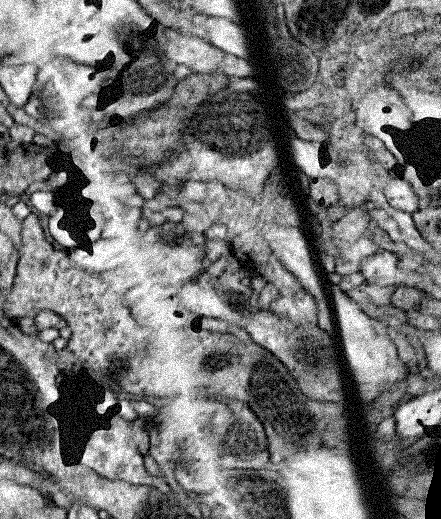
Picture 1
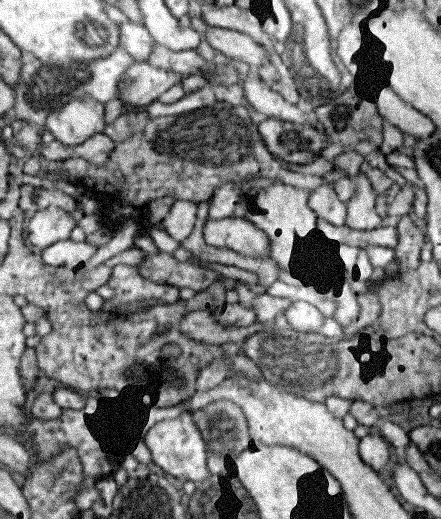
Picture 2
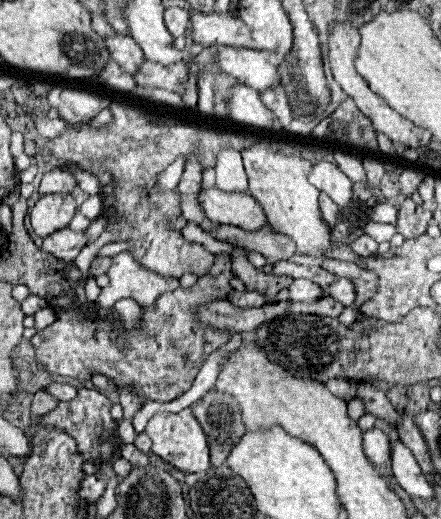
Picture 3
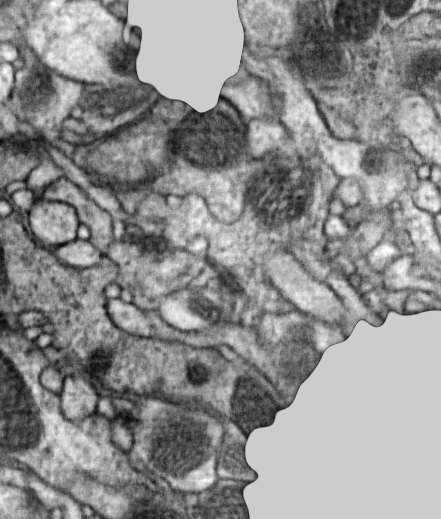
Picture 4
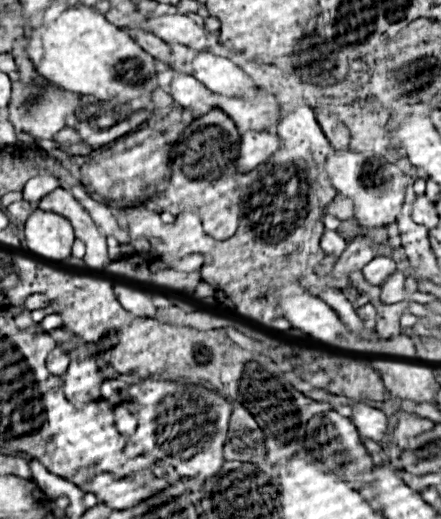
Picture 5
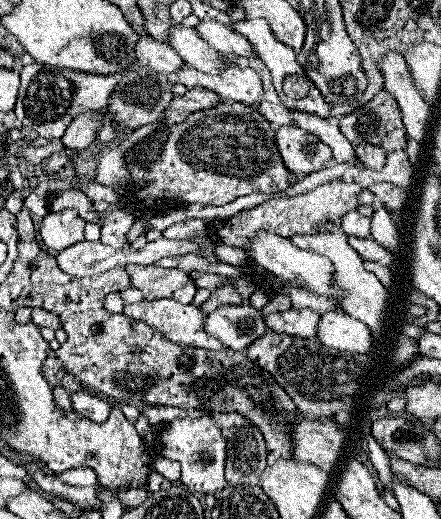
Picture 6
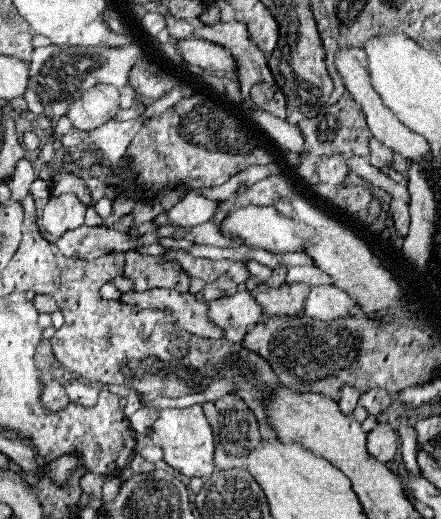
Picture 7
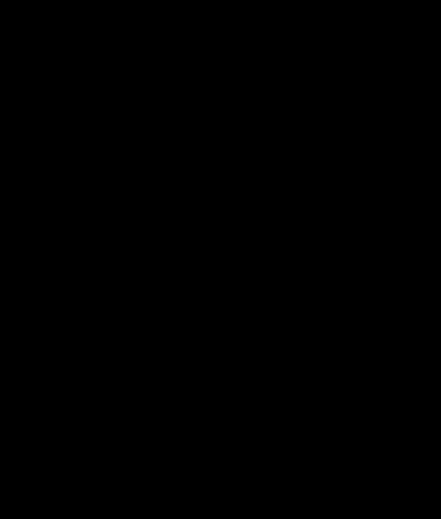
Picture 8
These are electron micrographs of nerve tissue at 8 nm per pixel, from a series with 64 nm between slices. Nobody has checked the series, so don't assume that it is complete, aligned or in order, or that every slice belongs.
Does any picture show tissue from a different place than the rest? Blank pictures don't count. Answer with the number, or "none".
none

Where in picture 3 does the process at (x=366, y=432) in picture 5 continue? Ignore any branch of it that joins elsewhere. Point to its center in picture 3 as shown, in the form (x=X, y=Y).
(x=377, y=444)

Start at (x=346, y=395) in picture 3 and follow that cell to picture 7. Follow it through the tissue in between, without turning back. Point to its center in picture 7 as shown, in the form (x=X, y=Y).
(x=349, y=398)

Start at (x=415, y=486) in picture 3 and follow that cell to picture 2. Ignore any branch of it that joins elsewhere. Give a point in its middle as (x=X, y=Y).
(x=412, y=488)

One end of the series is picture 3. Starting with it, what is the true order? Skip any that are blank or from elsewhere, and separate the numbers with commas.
3, 2, 7, 6, 1, 4, 5

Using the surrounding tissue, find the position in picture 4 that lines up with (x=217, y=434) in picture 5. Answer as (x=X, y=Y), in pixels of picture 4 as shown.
(x=211, y=452)

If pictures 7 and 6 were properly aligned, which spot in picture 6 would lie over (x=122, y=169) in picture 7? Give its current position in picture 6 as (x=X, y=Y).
(x=117, y=186)

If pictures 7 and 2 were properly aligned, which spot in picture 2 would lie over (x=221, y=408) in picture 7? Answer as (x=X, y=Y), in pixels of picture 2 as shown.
(x=213, y=415)

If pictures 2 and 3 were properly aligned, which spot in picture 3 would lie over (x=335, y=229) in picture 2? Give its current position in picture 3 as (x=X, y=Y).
(x=339, y=208)

